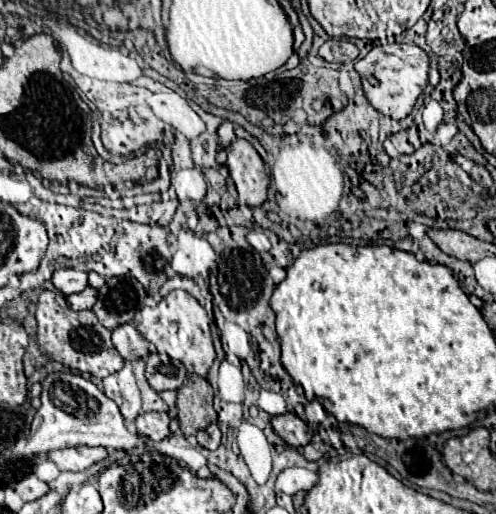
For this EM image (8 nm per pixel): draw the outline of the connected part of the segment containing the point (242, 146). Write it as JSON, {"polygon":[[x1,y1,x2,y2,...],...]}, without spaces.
{"polygon":[[234,139,230,143,226,167,244,203,248,203,250,207,258,207,266,201,270,177,258,151,246,139]]}

